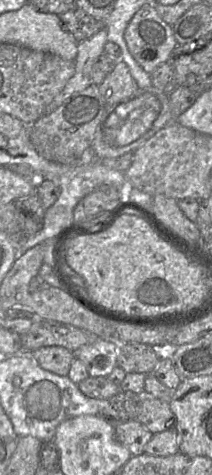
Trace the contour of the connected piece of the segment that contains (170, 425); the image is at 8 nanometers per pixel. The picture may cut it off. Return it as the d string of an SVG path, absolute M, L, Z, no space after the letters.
M145 392L144 395L139 395L135 419L153 434L175 428L175 415L169 402L145 395Z

